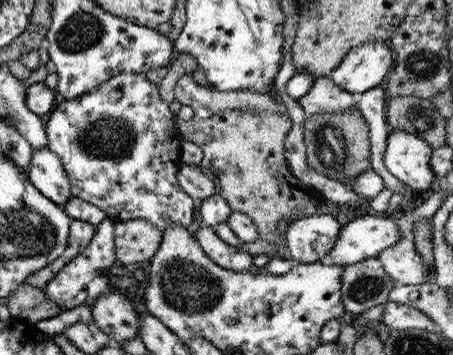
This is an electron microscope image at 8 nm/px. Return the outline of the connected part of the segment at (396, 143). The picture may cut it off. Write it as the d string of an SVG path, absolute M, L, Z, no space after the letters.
M389 131L383 154L385 168L417 195L433 191L437 182L429 158L432 148L423 140L402 131Z

